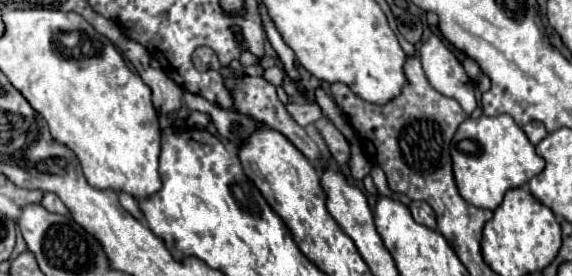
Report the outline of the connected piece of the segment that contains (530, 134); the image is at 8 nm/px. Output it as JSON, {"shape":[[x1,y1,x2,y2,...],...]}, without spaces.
{"shape":[[529,122,529,124,523,126,523,130,525,130,527,138,529,138,533,144,539,144,539,142,545,138,545,134,547,134,547,130,545,130,545,126,543,126,541,122]]}

